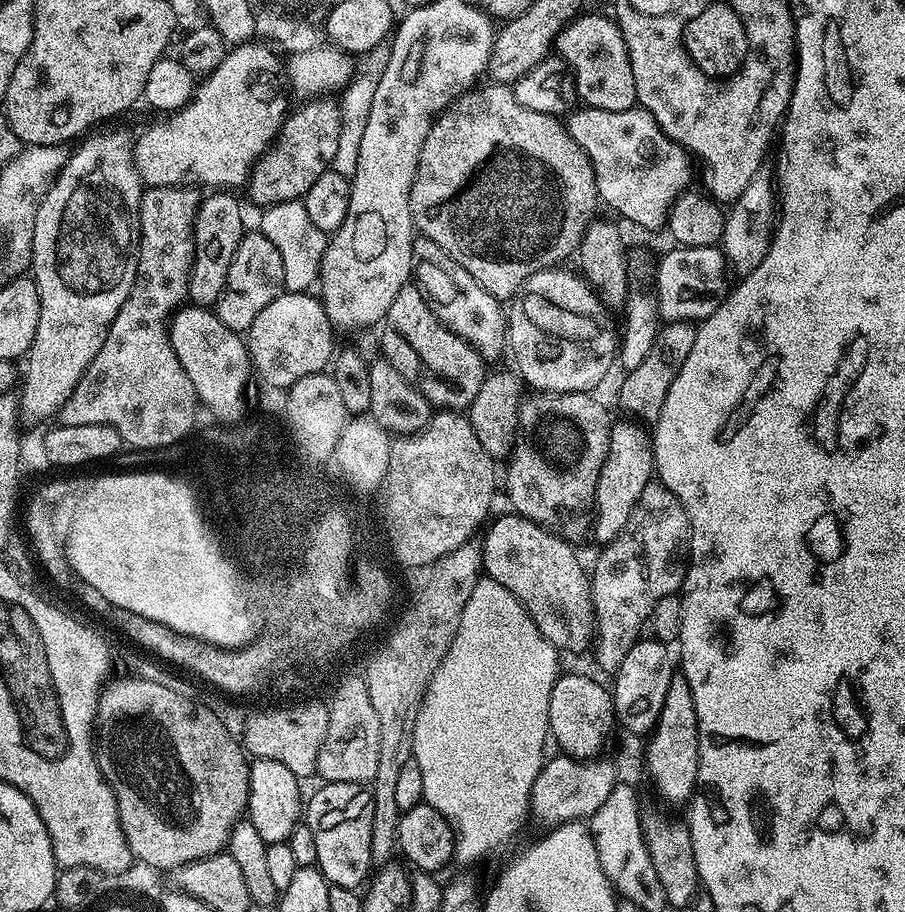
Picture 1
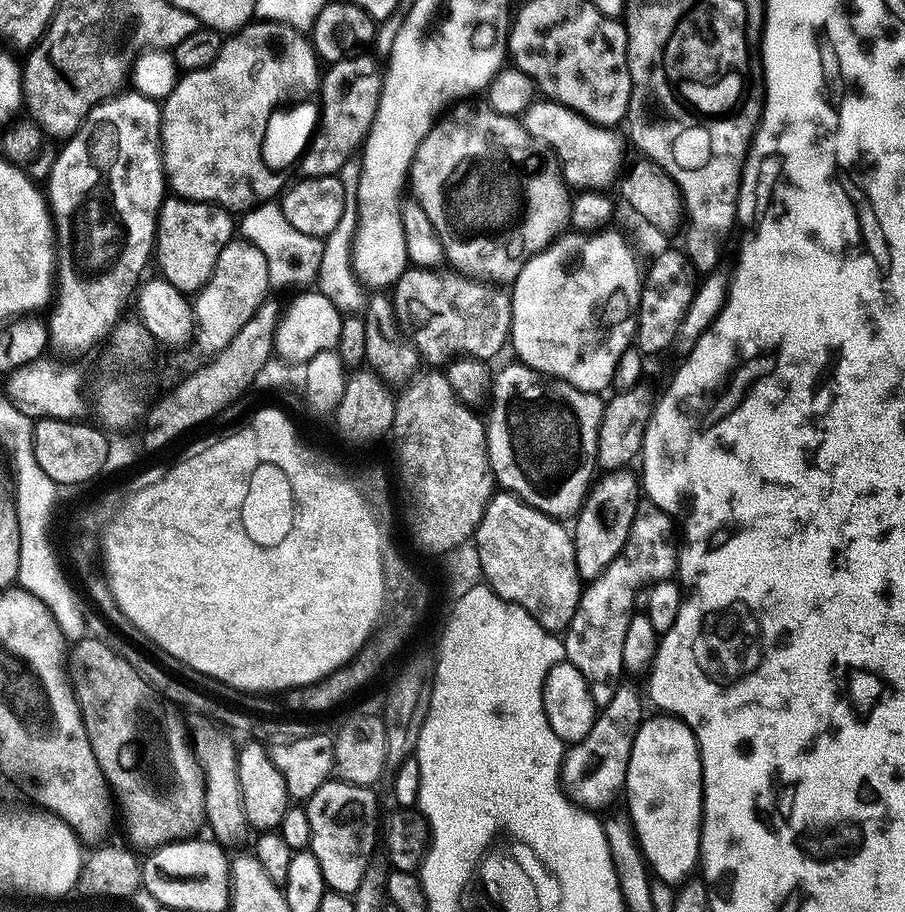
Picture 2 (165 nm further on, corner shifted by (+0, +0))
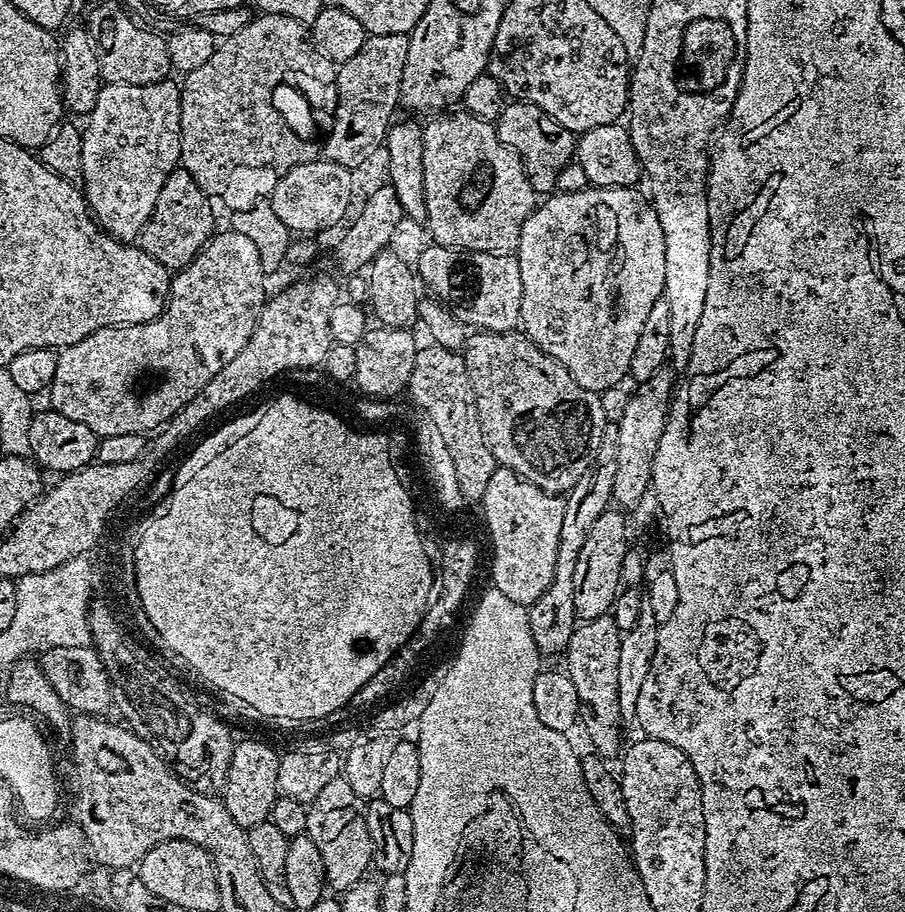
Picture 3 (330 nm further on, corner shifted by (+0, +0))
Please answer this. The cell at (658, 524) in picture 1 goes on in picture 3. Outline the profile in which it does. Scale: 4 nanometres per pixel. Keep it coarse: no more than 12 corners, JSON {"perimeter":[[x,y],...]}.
{"perimeter":[[609,614],[566,649],[595,755],[620,748],[618,650]]}

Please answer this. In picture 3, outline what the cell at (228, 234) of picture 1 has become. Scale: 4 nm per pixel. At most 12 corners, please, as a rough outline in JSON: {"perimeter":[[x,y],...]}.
{"perimeter":[[182,166],[138,237],[169,270],[214,235],[213,201]]}

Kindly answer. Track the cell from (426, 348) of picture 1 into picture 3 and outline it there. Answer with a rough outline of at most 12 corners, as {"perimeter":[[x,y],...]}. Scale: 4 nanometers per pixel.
{"perimeter":[[429,243],[421,285],[469,329],[520,324],[515,255]]}

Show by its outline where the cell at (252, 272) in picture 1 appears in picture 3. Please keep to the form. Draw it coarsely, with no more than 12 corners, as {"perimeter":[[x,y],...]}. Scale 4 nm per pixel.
{"perimeter":[[213,235],[161,316],[59,349],[51,407],[98,438],[167,424],[264,309]]}

